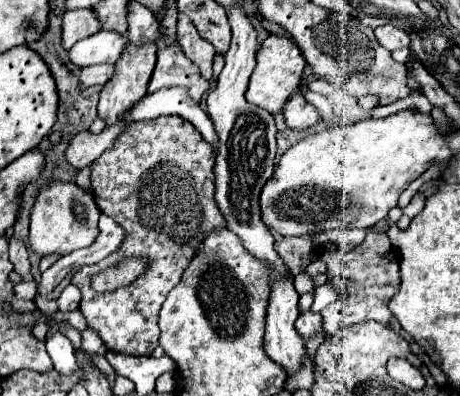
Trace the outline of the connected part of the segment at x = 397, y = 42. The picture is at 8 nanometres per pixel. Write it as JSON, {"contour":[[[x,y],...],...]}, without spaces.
{"contour":[[[382,25],[378,29],[374,29],[376,33],[376,39],[380,41],[382,47],[386,47],[388,51],[394,51],[394,49],[402,49],[402,47],[408,47],[410,45],[410,37],[406,31],[394,27],[394,25]]]}

